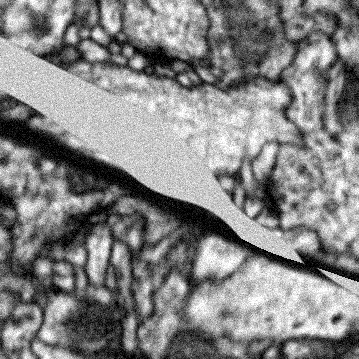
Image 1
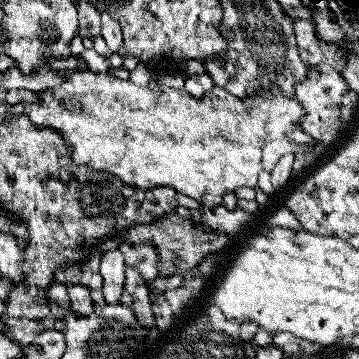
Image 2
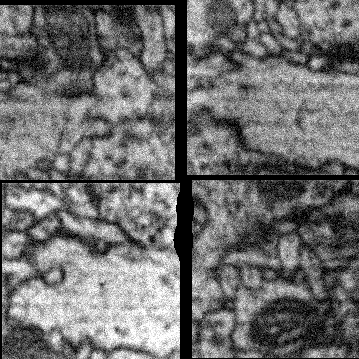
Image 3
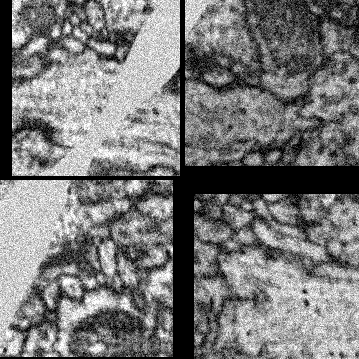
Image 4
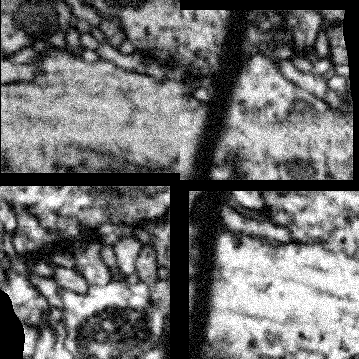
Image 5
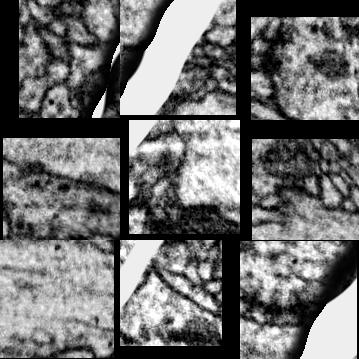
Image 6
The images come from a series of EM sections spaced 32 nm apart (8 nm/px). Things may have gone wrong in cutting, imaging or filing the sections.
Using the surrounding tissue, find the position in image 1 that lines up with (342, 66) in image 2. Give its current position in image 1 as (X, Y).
(334, 29)

